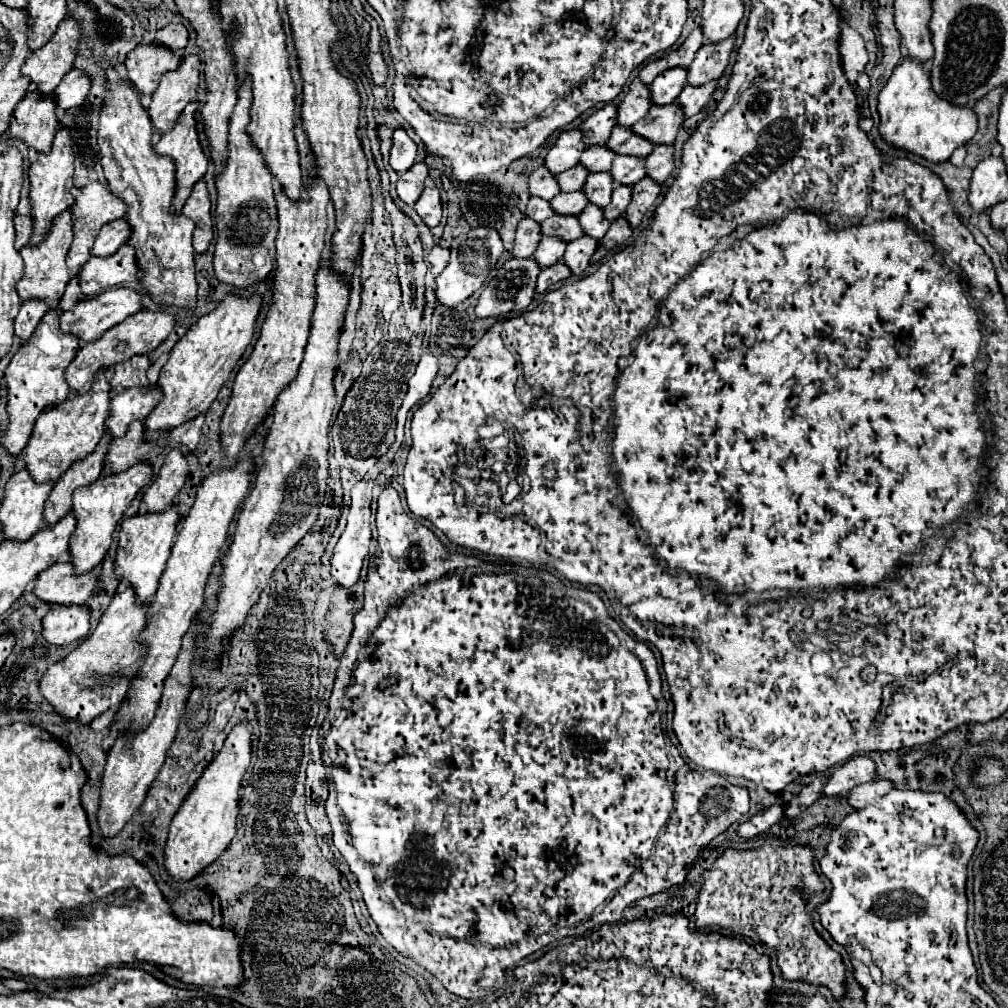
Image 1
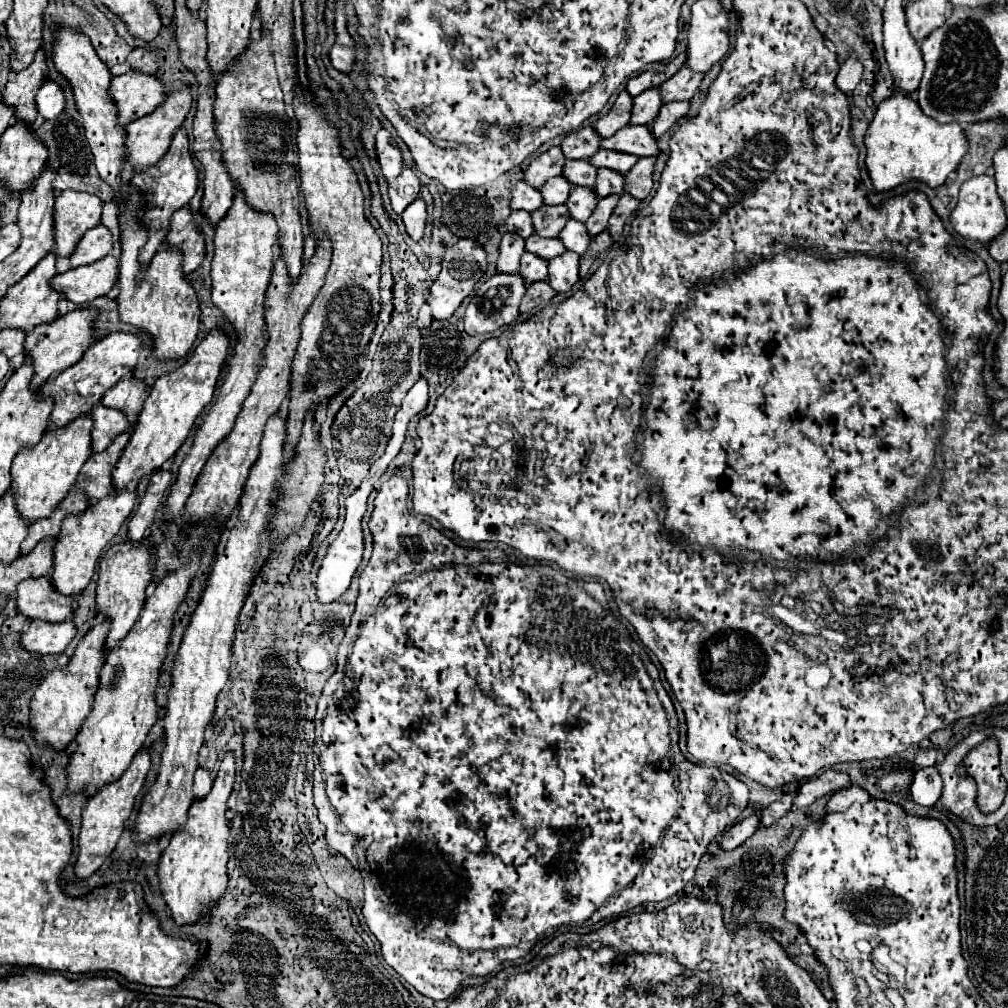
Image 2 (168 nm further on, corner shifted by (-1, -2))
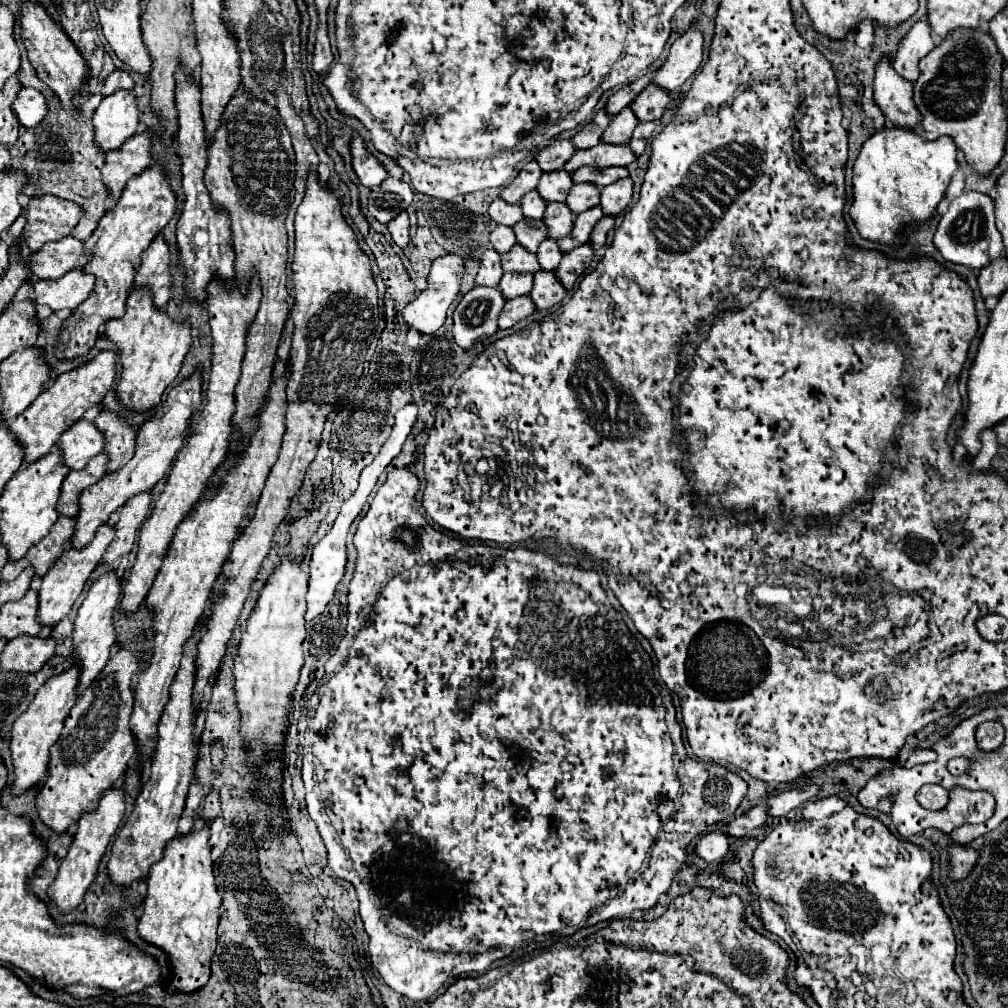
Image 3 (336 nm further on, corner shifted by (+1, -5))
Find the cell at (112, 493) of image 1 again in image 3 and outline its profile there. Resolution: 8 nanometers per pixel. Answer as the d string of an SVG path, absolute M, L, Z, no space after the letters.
M105 523L105 525L101 525L97 529L95 539L89 545L85 545L81 549L65 547L65 551L55 561L55 565L51 565L49 573L45 573L47 577L43 579L41 589L39 589L39 613L37 613L37 617L39 617L39 621L43 625L51 625L53 627L53 625L57 625L71 611L73 603L77 601L77 597L81 595L81 591L85 587L85 581L89 579L91 571L99 565L105 549L113 541L113 537L115 537L115 527L109 525L109 523Z

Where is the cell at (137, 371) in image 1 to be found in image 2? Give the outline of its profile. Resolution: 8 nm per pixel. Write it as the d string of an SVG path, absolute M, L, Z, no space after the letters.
M121 378L111 390L105 392L105 396L101 398L101 404L107 406L107 408L115 408L115 410L121 410L127 420L129 420L129 428L131 430L143 410L143 402L147 398L147 392L145 392L145 384L139 382L137 378Z

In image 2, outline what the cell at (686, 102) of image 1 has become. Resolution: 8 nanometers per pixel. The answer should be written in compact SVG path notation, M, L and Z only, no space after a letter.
M669 102L659 108L657 118L651 124L651 134L659 138L665 130L669 130L673 124L677 124L683 116L687 116L689 102Z

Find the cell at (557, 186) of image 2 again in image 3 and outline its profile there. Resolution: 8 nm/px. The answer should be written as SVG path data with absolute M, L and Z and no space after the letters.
M529 191L523 199L521 199L521 207L523 207L523 215L531 217L531 219L541 219L545 213L545 201L541 201L541 197L537 195L537 191Z

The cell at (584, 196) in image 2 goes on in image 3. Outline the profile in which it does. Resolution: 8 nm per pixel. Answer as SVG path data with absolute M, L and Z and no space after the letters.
M555 201L555 203L547 203L547 211L545 211L543 221L549 229L549 237L561 239L561 237L567 237L569 229L573 229L575 213L569 209L569 205Z

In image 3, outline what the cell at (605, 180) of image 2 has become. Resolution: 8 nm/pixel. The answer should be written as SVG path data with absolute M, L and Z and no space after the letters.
M579 183L571 189L569 197L567 197L567 205L571 211L575 213L583 213L595 205L599 205L601 201L601 189L597 189L597 185L589 185L589 183Z

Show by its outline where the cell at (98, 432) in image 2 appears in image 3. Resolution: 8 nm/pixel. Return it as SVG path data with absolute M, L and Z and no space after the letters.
M89 419L73 423L59 441L61 443L57 445L63 451L63 463L71 469L81 469L105 449L105 435Z

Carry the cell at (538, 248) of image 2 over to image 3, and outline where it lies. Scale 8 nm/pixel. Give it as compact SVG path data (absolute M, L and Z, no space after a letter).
M515 245L509 253L501 255L503 271L517 271L517 273L537 273L537 255L529 253L525 247Z

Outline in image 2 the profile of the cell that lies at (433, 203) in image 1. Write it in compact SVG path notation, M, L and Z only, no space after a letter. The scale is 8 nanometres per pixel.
M421 198L413 200L405 212L401 214L401 220L405 224L405 230L407 234L411 236L411 240L421 240L423 238L423 230L425 230L425 218L427 218L427 212L425 212L425 202Z

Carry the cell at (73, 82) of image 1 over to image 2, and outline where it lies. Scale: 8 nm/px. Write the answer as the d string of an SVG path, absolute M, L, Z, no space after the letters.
M43 82L43 86L35 94L35 106L39 116L45 120L55 120L65 106L63 90L55 82Z

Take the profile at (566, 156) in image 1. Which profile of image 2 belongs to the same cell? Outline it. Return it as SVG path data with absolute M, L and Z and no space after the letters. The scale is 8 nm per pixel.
M553 146L547 152L543 152L541 156L533 158L529 162L529 166L527 166L525 174L523 174L523 180L529 186L533 186L533 188L539 190L539 186L543 186L543 182L547 178L559 176L559 170L563 170L563 164L565 164L565 158L563 158L559 146Z

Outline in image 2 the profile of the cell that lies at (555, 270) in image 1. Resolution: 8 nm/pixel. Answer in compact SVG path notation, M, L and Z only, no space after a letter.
M545 280L541 282L535 282L531 286L527 286L527 292L519 304L519 314L525 314L525 312L531 312L533 308L541 306L543 302L551 300L555 296L555 290L551 290L551 286L547 286Z

